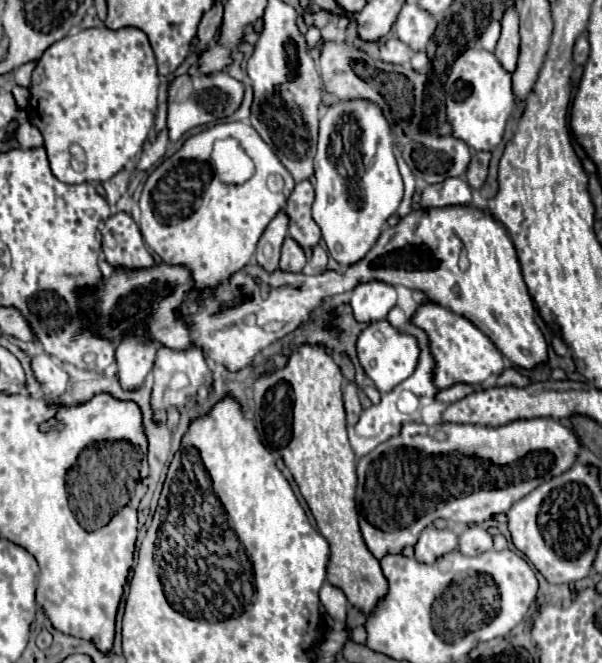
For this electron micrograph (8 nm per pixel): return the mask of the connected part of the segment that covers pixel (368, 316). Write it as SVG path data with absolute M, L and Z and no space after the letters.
M369 280L361 282L353 288L351 308L359 322L377 322L387 316L387 312L395 306L397 292L391 284Z

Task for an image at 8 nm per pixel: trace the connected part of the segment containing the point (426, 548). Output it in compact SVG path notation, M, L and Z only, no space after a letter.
M427 526L419 542L415 544L415 558L423 564L433 564L439 556L453 552L457 548L457 534L453 534L449 528L437 530L435 526Z

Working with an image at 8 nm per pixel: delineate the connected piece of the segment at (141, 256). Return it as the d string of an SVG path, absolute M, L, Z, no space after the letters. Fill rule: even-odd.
M117 212L105 220L103 254L111 268L141 270L155 266L155 260L141 236L139 226L127 212Z

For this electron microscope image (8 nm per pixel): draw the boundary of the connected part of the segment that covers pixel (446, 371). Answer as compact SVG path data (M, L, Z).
M425 302L417 306L417 310L411 316L411 322L425 330L429 336L429 348L431 356L435 360L433 368L433 384L437 388L449 388L457 382L467 382L467 384L481 384L489 376L499 376L505 366L503 366L503 354L495 348L495 344L467 318L451 312L449 308L443 308L435 302Z

